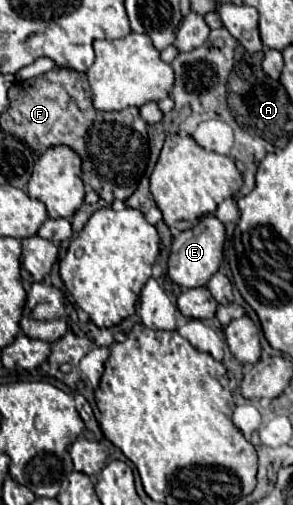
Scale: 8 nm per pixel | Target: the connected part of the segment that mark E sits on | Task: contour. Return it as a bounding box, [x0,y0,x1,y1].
[168,214,226,288]

